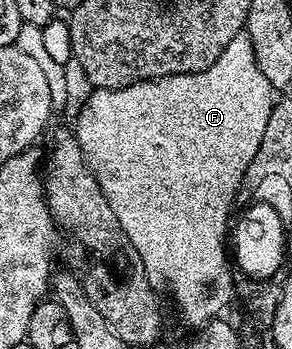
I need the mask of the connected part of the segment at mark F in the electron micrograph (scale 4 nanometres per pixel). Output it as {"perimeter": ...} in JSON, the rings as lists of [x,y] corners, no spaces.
{"perimeter":[[[242,34],[236,36],[215,58],[207,70],[196,72],[195,74],[179,74],[178,76],[161,76],[158,80],[140,80],[131,86],[122,88],[99,88],[87,98],[83,110],[75,118],[75,135],[79,146],[83,150],[85,159],[94,176],[97,177],[101,193],[111,202],[111,210],[115,210],[115,218],[119,218],[119,226],[123,226],[123,234],[131,238],[131,246],[139,250],[139,258],[143,258],[143,266],[146,272],[154,277],[162,276],[169,283],[169,288],[173,291],[173,296],[177,299],[177,304],[181,307],[181,316],[190,324],[190,329],[202,328],[209,321],[218,319],[221,312],[229,303],[235,300],[233,269],[230,257],[225,257],[227,252],[227,228],[225,223],[230,223],[229,211],[233,208],[233,199],[237,196],[237,191],[241,188],[241,182],[246,179],[245,171],[248,164],[255,158],[256,151],[259,150],[260,142],[263,140],[263,132],[267,127],[267,120],[271,116],[275,103],[275,89],[271,82],[267,82],[263,70],[255,62],[255,50],[251,46],[249,37]]]}

